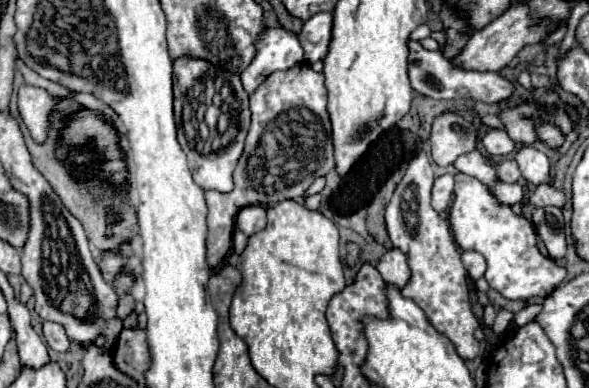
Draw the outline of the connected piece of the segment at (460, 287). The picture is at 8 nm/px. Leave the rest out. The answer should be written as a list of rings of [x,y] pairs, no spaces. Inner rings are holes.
[[[420,153],[410,161],[404,179],[396,187],[392,201],[386,205],[388,235],[394,243],[394,247],[398,247],[408,257],[408,265],[410,265],[410,281],[400,289],[400,293],[402,293],[402,297],[412,299],[426,313],[426,319],[434,325],[434,329],[438,333],[446,335],[454,343],[458,355],[464,361],[472,361],[480,353],[480,343],[474,337],[474,331],[480,327],[480,323],[474,317],[472,307],[470,307],[466,269],[460,261],[460,251],[458,251],[454,237],[450,233],[450,225],[430,205],[432,181],[434,181],[434,171],[432,171],[426,155]],[[408,187],[414,189],[414,195],[418,201],[418,213],[416,213],[418,227],[414,231],[406,229],[406,221],[402,217],[402,207],[400,207],[402,195]]]

